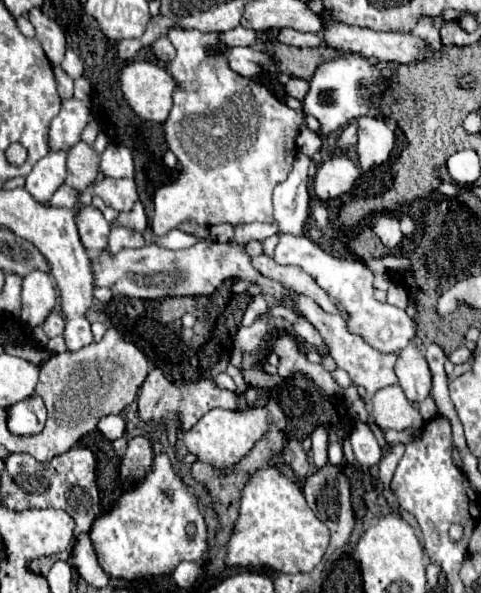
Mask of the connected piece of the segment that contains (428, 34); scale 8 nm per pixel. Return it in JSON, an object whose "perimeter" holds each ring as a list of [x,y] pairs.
{"perimeter":[[[423,16],[411,32],[377,32],[371,28],[349,26],[349,24],[339,22],[335,18],[327,18],[323,24],[323,42],[335,50],[353,50],[353,52],[365,54],[367,58],[393,60],[399,64],[409,64],[409,62],[417,62],[417,46],[421,44],[421,40],[429,42],[429,46],[441,46],[441,38],[439,38],[441,24],[443,24],[441,18]]]}

